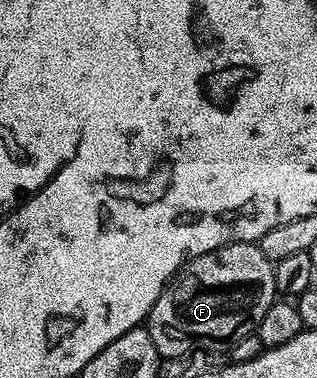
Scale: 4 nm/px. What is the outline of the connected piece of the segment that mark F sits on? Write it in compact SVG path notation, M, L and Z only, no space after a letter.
M252 241L224 245L207 255L186 261L178 269L177 276L166 285L159 299L155 299L147 318L151 343L155 343L158 354L161 357L178 357L200 349L229 351L237 341L256 334L259 319L267 315L267 307L271 307L278 296L273 267L274 262L263 255L260 244Z

